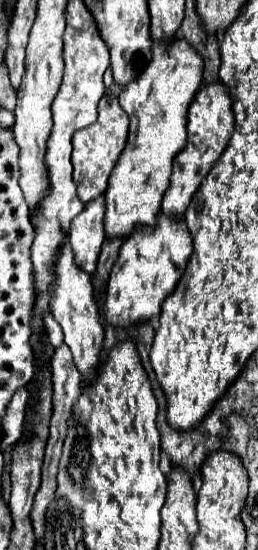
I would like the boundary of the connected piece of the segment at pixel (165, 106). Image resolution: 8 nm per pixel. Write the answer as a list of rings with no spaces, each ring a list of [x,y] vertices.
[[[176,38],[172,44],[154,44],[152,48],[152,60],[148,64],[148,70],[136,78],[136,82],[128,84],[122,94],[118,96],[122,110],[130,118],[130,136],[126,150],[120,154],[116,170],[112,172],[108,180],[108,190],[104,192],[106,198],[106,212],[104,212],[104,232],[106,240],[126,240],[138,226],[154,228],[160,214],[162,198],[170,186],[172,176],[172,162],[180,150],[186,146],[186,110],[196,96],[196,92],[202,86],[202,58],[192,50],[192,46],[180,38]]]

